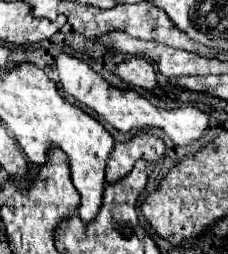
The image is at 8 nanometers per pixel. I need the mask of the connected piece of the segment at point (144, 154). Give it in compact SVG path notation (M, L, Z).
M138 133L124 143L114 143L114 149L106 163L106 181L114 183L128 175L138 159L162 165L164 151L164 141L152 133Z

